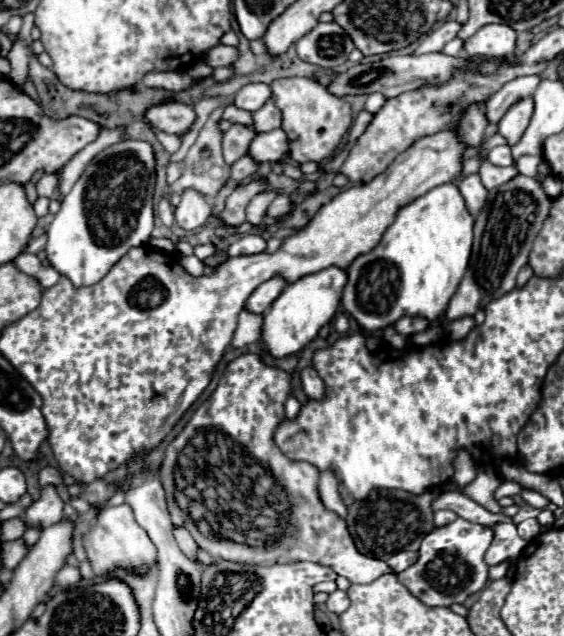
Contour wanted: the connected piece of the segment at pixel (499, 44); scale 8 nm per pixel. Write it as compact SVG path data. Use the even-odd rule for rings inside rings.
M486 24L464 40L464 50L470 56L510 56L516 52L516 32L506 24Z

